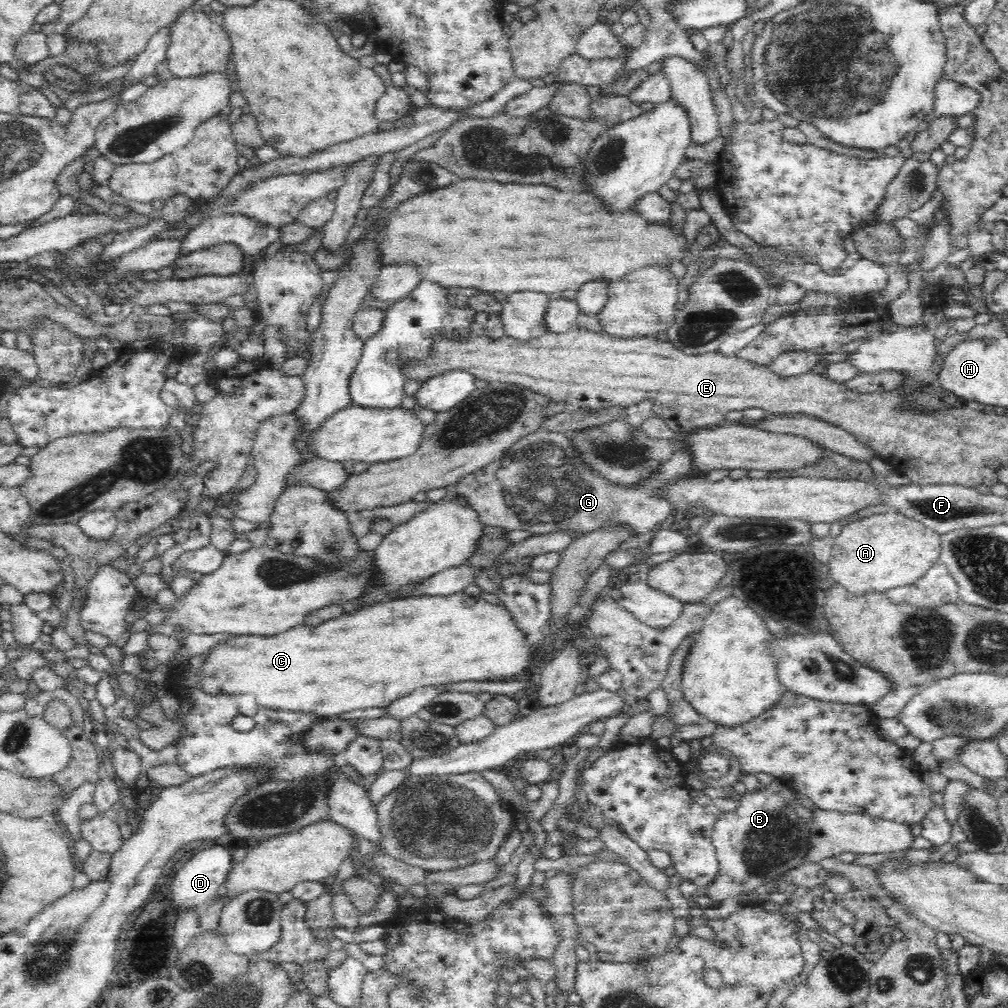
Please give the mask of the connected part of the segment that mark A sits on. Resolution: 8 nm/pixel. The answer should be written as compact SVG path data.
M898 511L872 514L848 522L834 538L829 572L853 596L864 592L884 593L890 588L912 584L938 563L941 554L941 534L924 526L919 520Z

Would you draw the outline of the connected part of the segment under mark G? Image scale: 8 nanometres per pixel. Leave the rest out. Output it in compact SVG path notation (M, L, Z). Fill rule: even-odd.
M542 429L534 430L534 432L528 433L528 436L523 436L519 438L502 456L499 460L493 460L490 464L482 468L474 470L462 477L462 480L459 480L454 485L454 492L461 494L479 513L480 518L484 524L494 525L494 526L503 526L508 530L527 530L528 532L533 533L534 535L546 534L548 532L556 530L564 530L564 528L579 528L582 534L590 532L590 530L596 530L600 528L602 524L631 524L635 530L640 530L642 533L645 531L650 531L657 529L657 527L664 521L670 521L673 516L673 504L671 498L669 498L669 490L671 486L676 482L683 480L683 478L688 477L690 470L692 470L692 463L690 462L690 455L684 453L681 449L675 450L673 455L670 457L670 460L667 460L654 476L648 476L648 478L642 478L640 482L636 484L614 484L612 481L608 480L599 470L592 468L589 464L586 464L586 461L581 457L581 452L570 437L568 433L561 432L548 432Z

